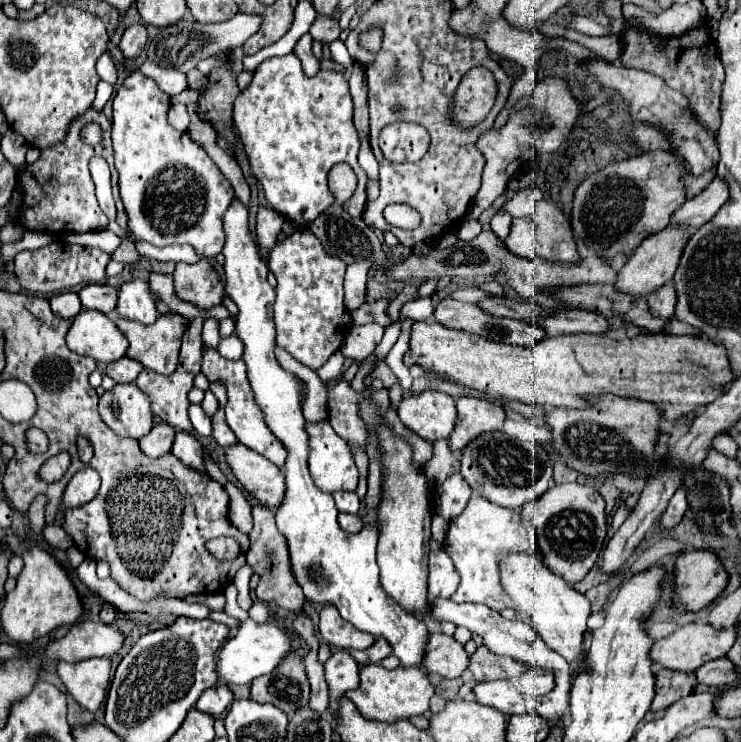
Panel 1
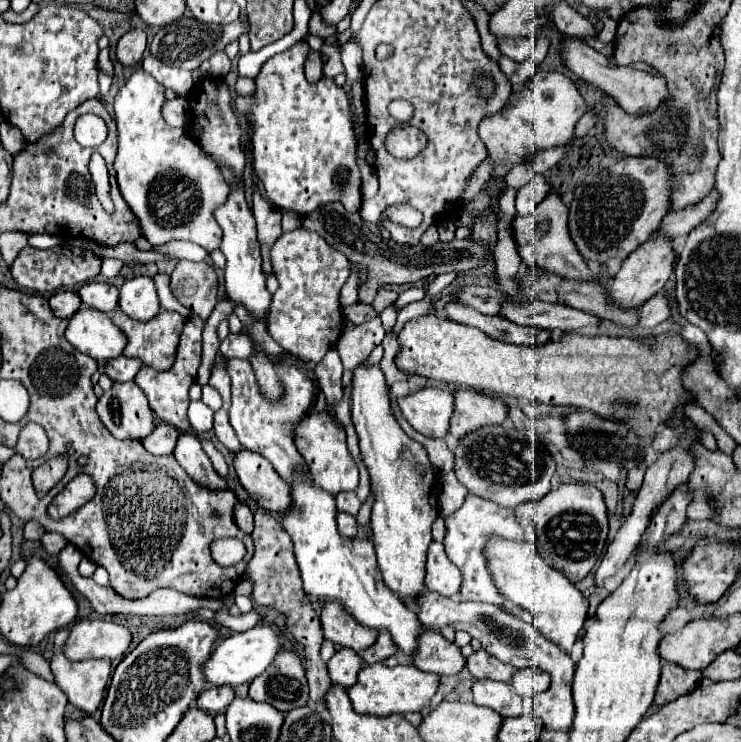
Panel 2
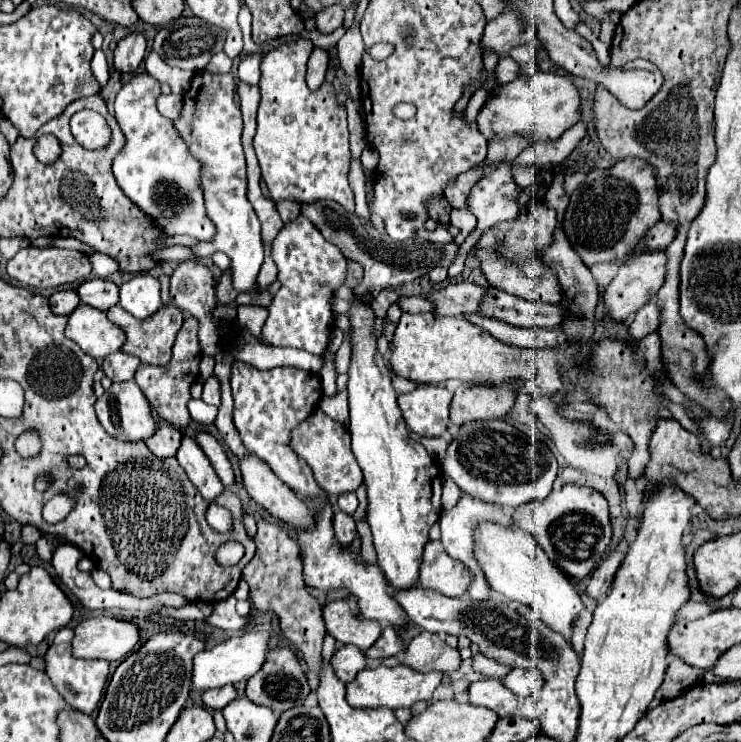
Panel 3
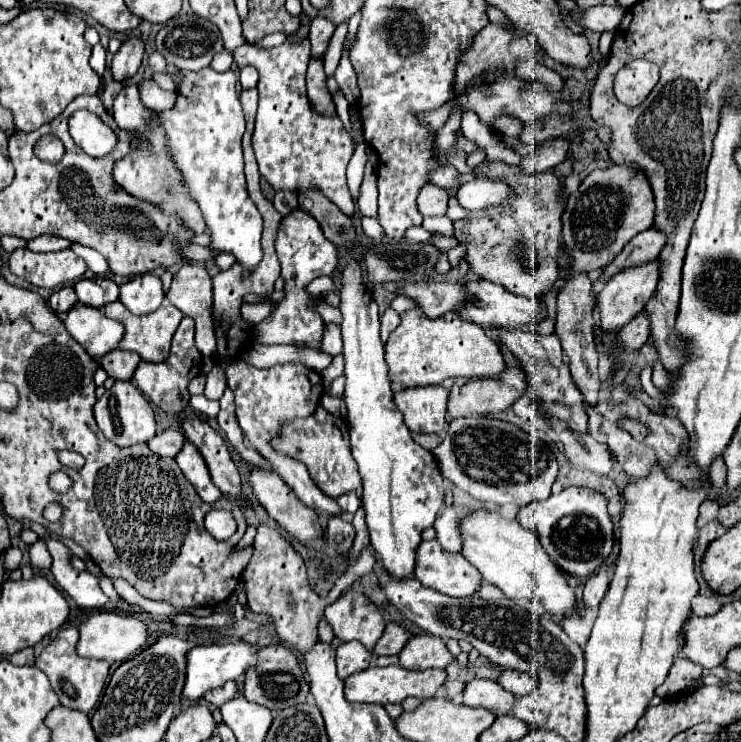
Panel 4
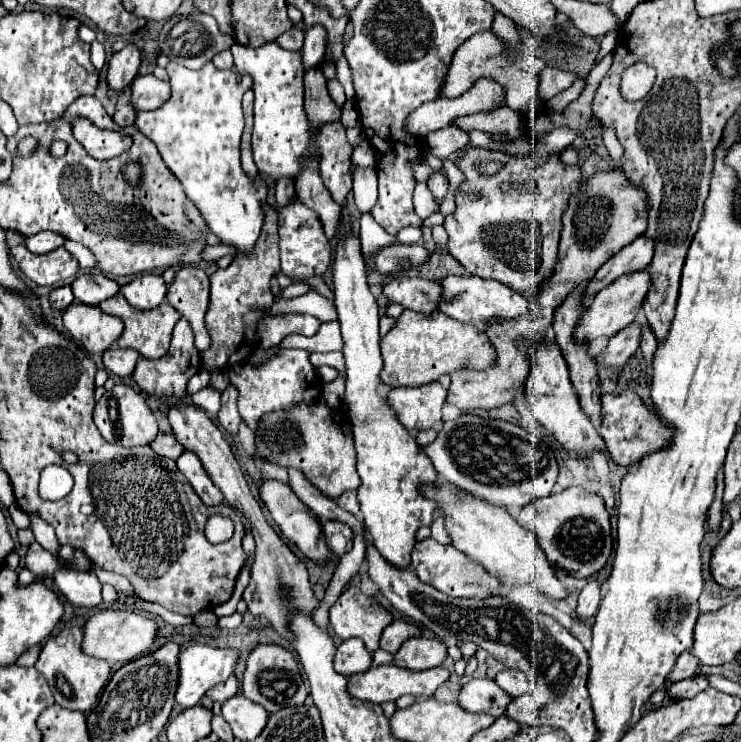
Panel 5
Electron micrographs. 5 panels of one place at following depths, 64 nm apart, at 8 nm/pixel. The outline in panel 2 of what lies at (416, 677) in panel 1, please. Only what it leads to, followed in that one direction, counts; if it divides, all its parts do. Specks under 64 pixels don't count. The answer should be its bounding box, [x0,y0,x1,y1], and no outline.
[348,664,438,716]

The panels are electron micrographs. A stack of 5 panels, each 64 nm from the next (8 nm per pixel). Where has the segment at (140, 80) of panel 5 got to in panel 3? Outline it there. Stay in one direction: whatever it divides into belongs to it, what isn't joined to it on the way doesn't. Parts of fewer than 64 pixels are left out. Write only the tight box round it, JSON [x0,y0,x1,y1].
[158,94,182,120]

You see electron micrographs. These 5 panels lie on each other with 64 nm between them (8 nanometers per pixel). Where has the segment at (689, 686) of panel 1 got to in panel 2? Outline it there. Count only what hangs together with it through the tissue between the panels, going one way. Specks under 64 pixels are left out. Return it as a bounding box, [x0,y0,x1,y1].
[654,662,702,706]

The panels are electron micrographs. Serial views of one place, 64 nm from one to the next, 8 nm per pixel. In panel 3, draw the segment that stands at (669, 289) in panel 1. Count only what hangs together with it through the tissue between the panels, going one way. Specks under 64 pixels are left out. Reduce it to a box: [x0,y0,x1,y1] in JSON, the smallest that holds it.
[628,300,660,340]

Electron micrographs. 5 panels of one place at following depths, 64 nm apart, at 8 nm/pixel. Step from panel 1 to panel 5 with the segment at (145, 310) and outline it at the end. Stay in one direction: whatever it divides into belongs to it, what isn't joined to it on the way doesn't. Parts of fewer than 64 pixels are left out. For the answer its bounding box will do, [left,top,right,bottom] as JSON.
[120,274,166,310]

